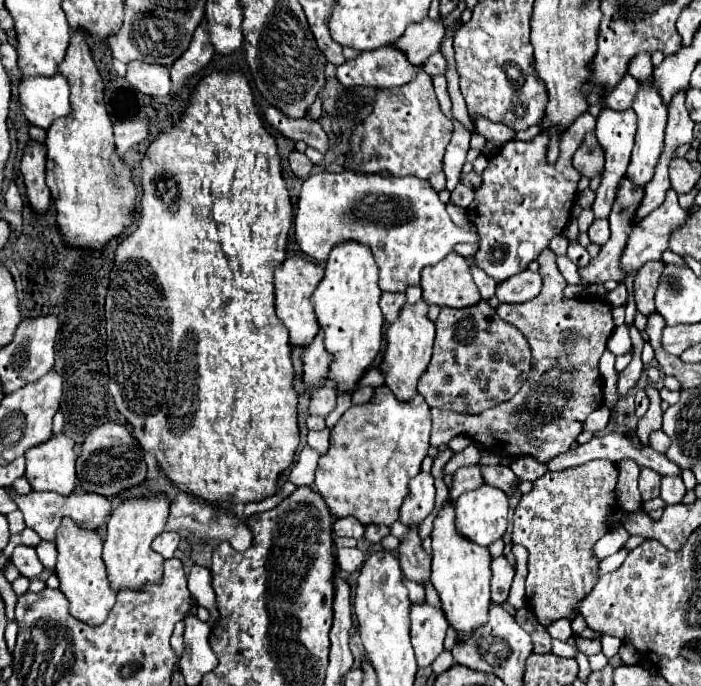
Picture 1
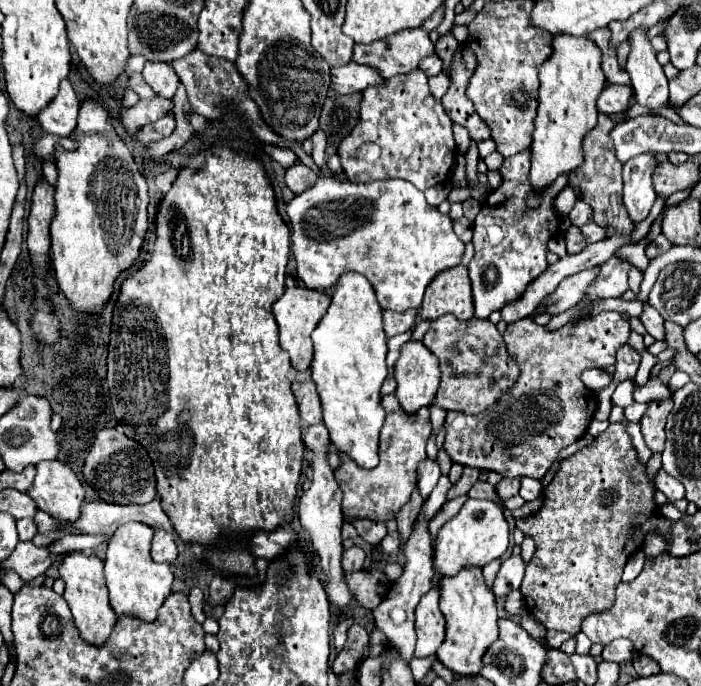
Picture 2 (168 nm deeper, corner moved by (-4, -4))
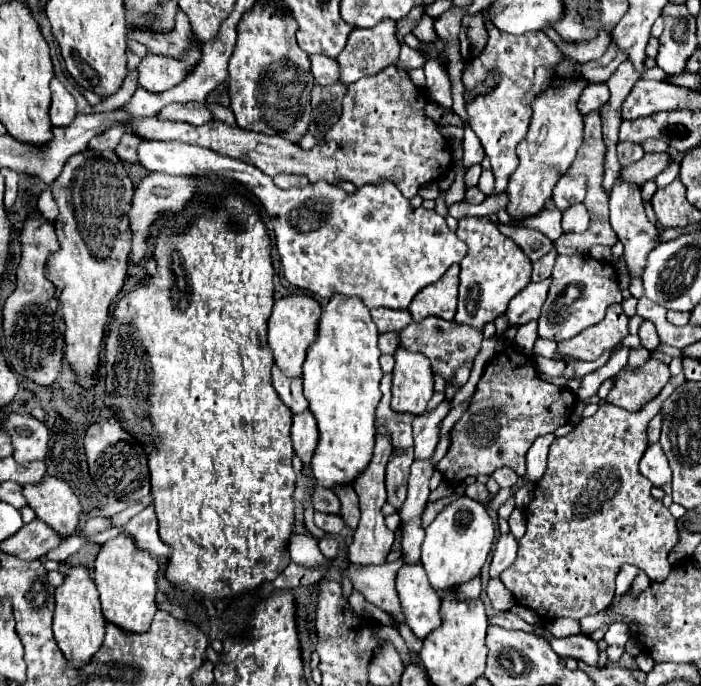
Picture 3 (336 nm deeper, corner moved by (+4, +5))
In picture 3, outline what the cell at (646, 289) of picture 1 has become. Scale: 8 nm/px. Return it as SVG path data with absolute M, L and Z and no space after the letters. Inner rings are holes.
M646 320L646 322L642 322L638 336L640 336L642 346L644 346L650 354L652 354L652 352L658 348L658 344L660 344L660 338L658 338L658 334L656 334L654 324L652 324L652 322L648 322L648 320Z

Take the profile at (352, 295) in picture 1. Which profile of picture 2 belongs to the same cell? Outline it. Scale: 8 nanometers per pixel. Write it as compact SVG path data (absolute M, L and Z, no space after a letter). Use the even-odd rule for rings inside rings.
M346 271L340 275L334 291L332 303L326 315L320 319L312 333L314 341L314 361L312 361L312 379L318 387L322 401L324 425L330 431L330 441L338 451L348 453L362 467L376 467L378 463L378 433L384 425L384 409L380 407L380 387L386 379L386 333L382 323L382 309L376 299L372 283L362 273Z

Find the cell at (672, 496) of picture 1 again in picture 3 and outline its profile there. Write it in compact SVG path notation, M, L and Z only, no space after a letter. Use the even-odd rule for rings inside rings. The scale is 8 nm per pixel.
M650 444L648 450L644 452L642 460L640 460L640 472L654 484L654 486L662 486L668 484L672 480L672 472L668 466L668 460L660 448L660 444Z

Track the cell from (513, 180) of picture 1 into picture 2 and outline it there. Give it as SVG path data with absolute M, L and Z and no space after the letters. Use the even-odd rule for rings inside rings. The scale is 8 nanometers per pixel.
M524 149L508 159L504 159L498 173L502 175L500 187L492 189L482 203L482 211L474 221L474 247L476 255L468 265L474 295L474 315L488 317L492 311L500 309L506 301L516 299L524 287L536 279L546 267L548 241L560 229L560 217L556 213L556 195L568 187L568 175L558 175L558 179L544 189L534 189L528 181L532 151ZM526 199L540 199L540 207L528 207Z

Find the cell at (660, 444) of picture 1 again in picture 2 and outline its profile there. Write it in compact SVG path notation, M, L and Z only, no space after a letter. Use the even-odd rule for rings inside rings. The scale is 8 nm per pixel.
M672 399L668 401L652 401L646 415L642 417L642 435L652 453L662 453L664 449L664 425L666 417L672 411Z

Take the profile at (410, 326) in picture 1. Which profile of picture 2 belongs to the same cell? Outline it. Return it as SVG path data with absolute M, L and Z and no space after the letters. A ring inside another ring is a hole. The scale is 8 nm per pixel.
M406 341L394 365L398 383L396 397L406 413L428 407L440 385L440 369L436 355L422 341Z

